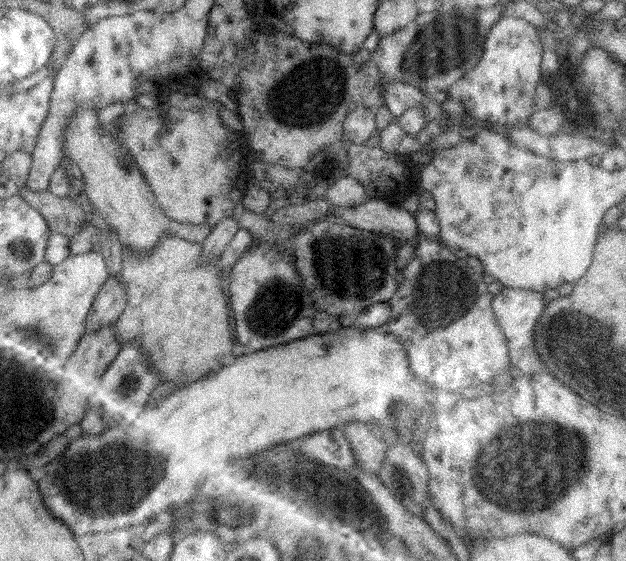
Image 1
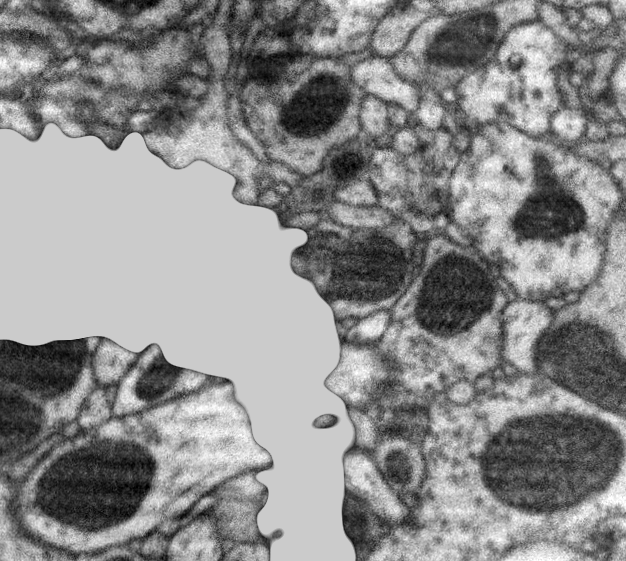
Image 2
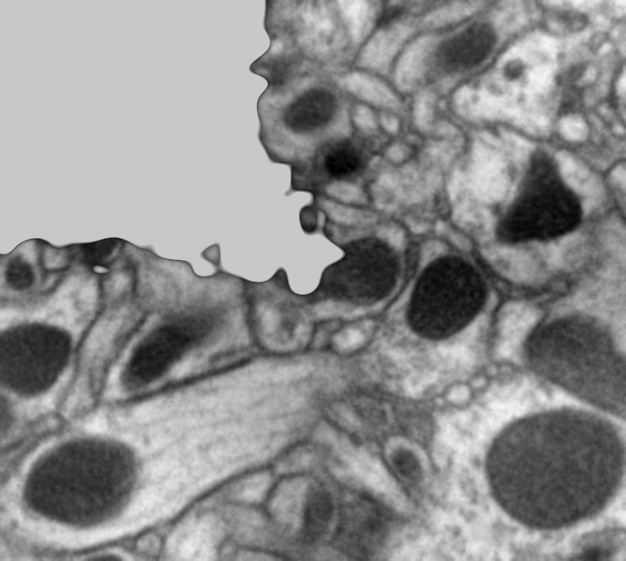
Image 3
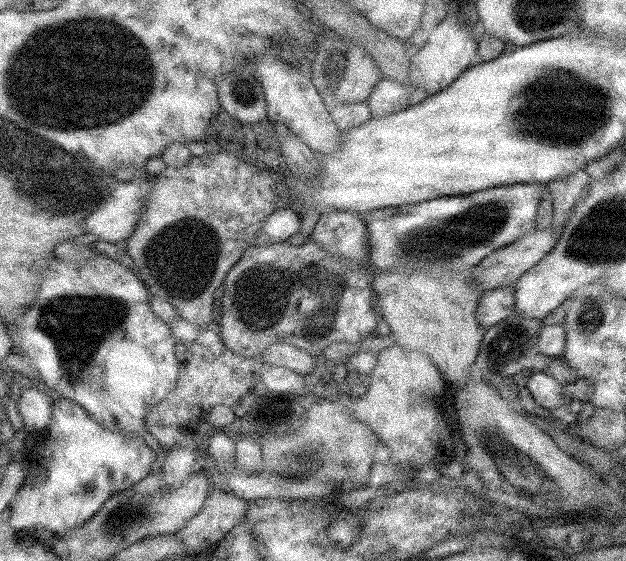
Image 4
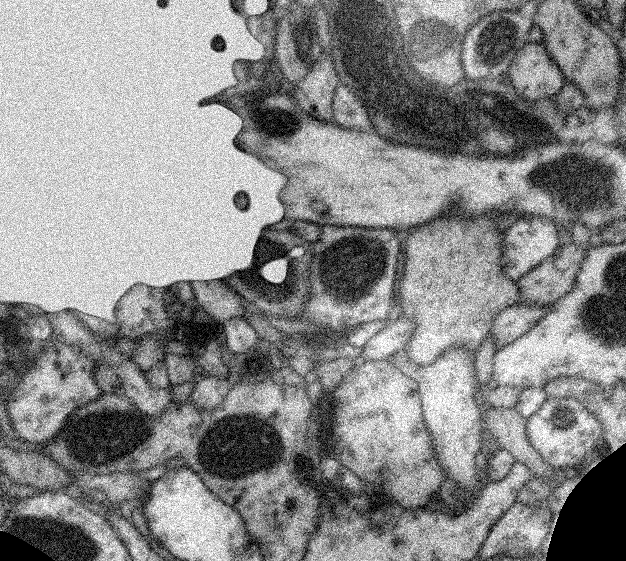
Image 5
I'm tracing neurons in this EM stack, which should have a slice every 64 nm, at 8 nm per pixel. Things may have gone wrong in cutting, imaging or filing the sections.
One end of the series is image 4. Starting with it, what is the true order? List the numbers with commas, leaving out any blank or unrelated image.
4, 3, 2, 1, 5

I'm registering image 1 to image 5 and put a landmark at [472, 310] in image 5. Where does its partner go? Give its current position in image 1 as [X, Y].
[147, 309]

